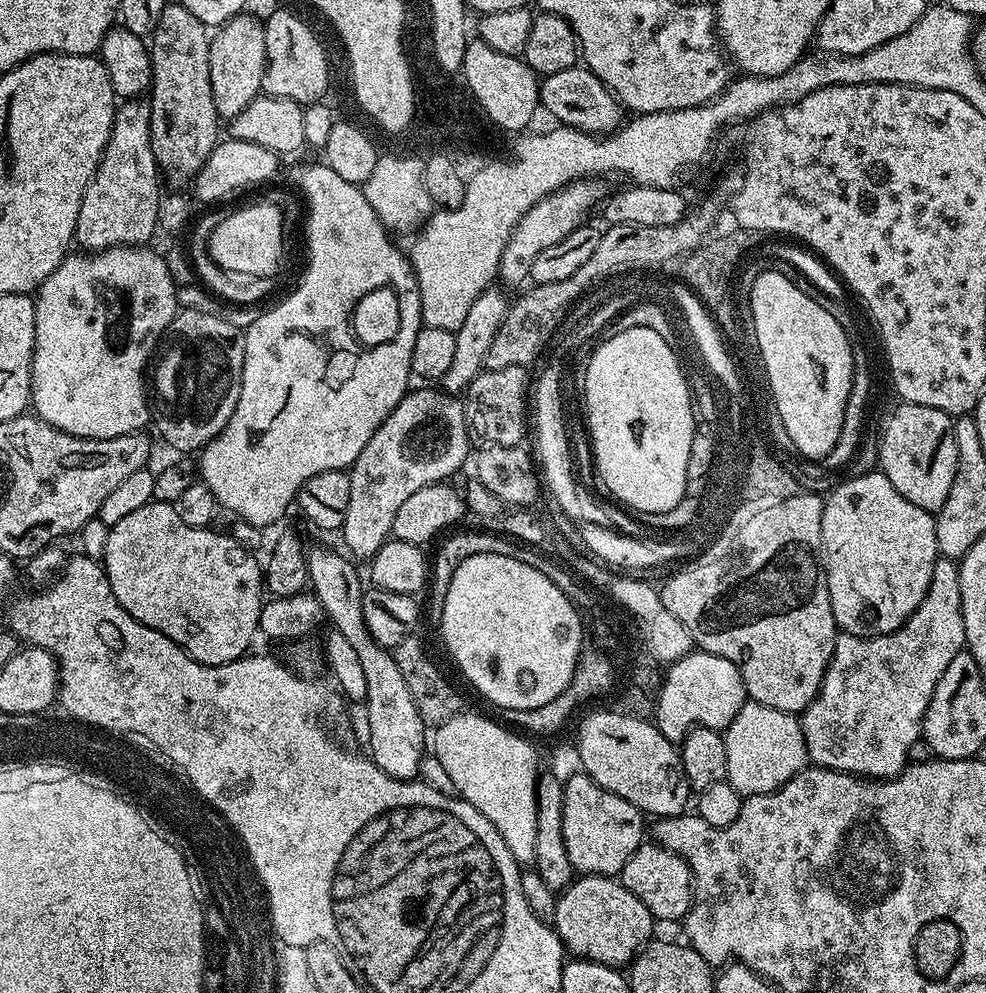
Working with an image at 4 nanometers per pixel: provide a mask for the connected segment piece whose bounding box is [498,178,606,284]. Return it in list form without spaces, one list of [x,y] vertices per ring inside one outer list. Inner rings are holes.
[[[585,178],[576,180],[572,184],[565,184],[557,192],[552,192],[546,198],[542,198],[532,207],[518,222],[518,226],[510,234],[506,242],[506,250],[502,250],[500,269],[498,271],[499,283],[520,284],[527,281],[532,274],[534,258],[546,250],[546,246],[554,246],[554,242],[562,242],[566,234],[581,227],[584,220],[592,212],[592,207],[599,205],[605,199],[605,181],[600,178]]]

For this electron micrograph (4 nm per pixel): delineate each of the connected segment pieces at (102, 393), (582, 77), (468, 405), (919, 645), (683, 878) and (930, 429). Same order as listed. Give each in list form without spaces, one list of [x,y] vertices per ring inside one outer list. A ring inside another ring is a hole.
[[[121,246],[118,248],[106,248],[103,252],[95,254],[80,254],[84,256],[75,256],[69,254],[64,257],[64,261],[57,266],[50,274],[50,278],[46,278],[41,282],[38,291],[34,296],[34,303],[36,309],[34,310],[34,350],[32,351],[32,398],[30,401],[31,407],[34,409],[35,415],[46,421],[50,426],[54,426],[60,432],[65,432],[71,436],[81,436],[87,440],[105,440],[106,438],[118,438],[122,434],[130,434],[131,432],[141,431],[145,427],[144,423],[149,423],[150,420],[150,400],[144,397],[144,367],[148,364],[148,355],[152,352],[152,347],[156,344],[156,339],[159,338],[163,332],[167,333],[172,327],[172,320],[175,318],[178,305],[176,305],[176,293],[178,293],[177,284],[171,278],[170,270],[167,269],[167,262],[165,257],[159,252],[151,252],[151,247],[148,246]]]
[[[586,66],[558,70],[558,74],[550,74],[543,77],[540,80],[540,108],[543,111],[548,111],[556,119],[553,121],[559,122],[561,125],[577,128],[580,132],[590,132],[593,134],[611,134],[615,132],[626,116],[625,109],[620,101]]]
[[[506,366],[506,370],[482,370],[466,389],[464,413],[468,416],[468,430],[485,445],[517,446],[524,436],[524,423],[530,420],[530,382],[525,379],[529,369],[525,366]]]
[[[940,558],[937,559],[934,566],[934,574],[932,575],[930,586],[926,590],[926,598],[922,598],[918,610],[914,610],[914,614],[910,614],[910,618],[901,628],[881,636],[837,635],[832,661],[826,670],[822,686],[818,690],[814,702],[810,702],[810,706],[804,709],[802,713],[801,724],[804,730],[804,741],[806,742],[809,761],[818,768],[829,768],[835,772],[849,772],[852,776],[863,776],[870,780],[891,780],[893,776],[897,776],[909,763],[908,751],[916,743],[918,745],[921,743],[924,730],[924,715],[930,706],[930,698],[934,698],[934,686],[938,686],[938,678],[942,678],[942,674],[946,674],[946,666],[950,666],[950,662],[954,662],[954,654],[965,651],[965,648],[960,570],[957,561]]]
[[[655,842],[640,844],[638,850],[634,850],[634,854],[630,854],[626,866],[622,866],[618,879],[622,886],[626,886],[626,890],[630,890],[630,894],[634,894],[634,898],[642,901],[642,906],[646,906],[646,910],[650,910],[650,914],[657,921],[683,921],[684,917],[688,915],[688,911],[692,909],[692,871],[688,869],[687,862],[678,854],[666,850],[660,844]]]
[[[897,403],[884,433],[880,436],[879,471],[914,506],[933,514],[939,512],[942,502],[954,486],[954,474],[958,466],[958,446],[954,442],[953,417],[930,406]]]

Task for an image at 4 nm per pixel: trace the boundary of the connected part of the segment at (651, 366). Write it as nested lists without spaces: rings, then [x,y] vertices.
[[[619,336],[613,344],[607,344],[595,352],[590,358],[590,370],[586,380],[588,382],[588,404],[592,406],[592,432],[596,438],[596,445],[601,452],[600,468],[606,482],[603,487],[613,492],[630,506],[642,506],[643,508],[668,508],[672,510],[686,498],[686,491],[689,491],[690,482],[686,478],[686,466],[690,462],[690,446],[695,436],[696,417],[694,415],[693,395],[690,391],[690,380],[686,372],[676,372],[676,363],[680,360],[664,358],[664,352],[656,352],[658,344],[652,336]]]

